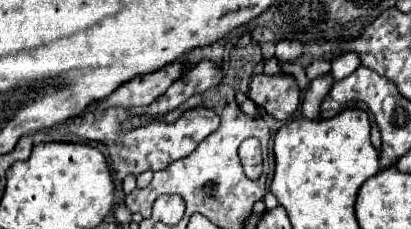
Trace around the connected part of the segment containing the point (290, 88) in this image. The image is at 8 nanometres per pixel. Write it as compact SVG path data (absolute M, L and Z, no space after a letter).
M258 73L250 81L248 97L278 121L286 121L300 103L300 87L290 75Z

